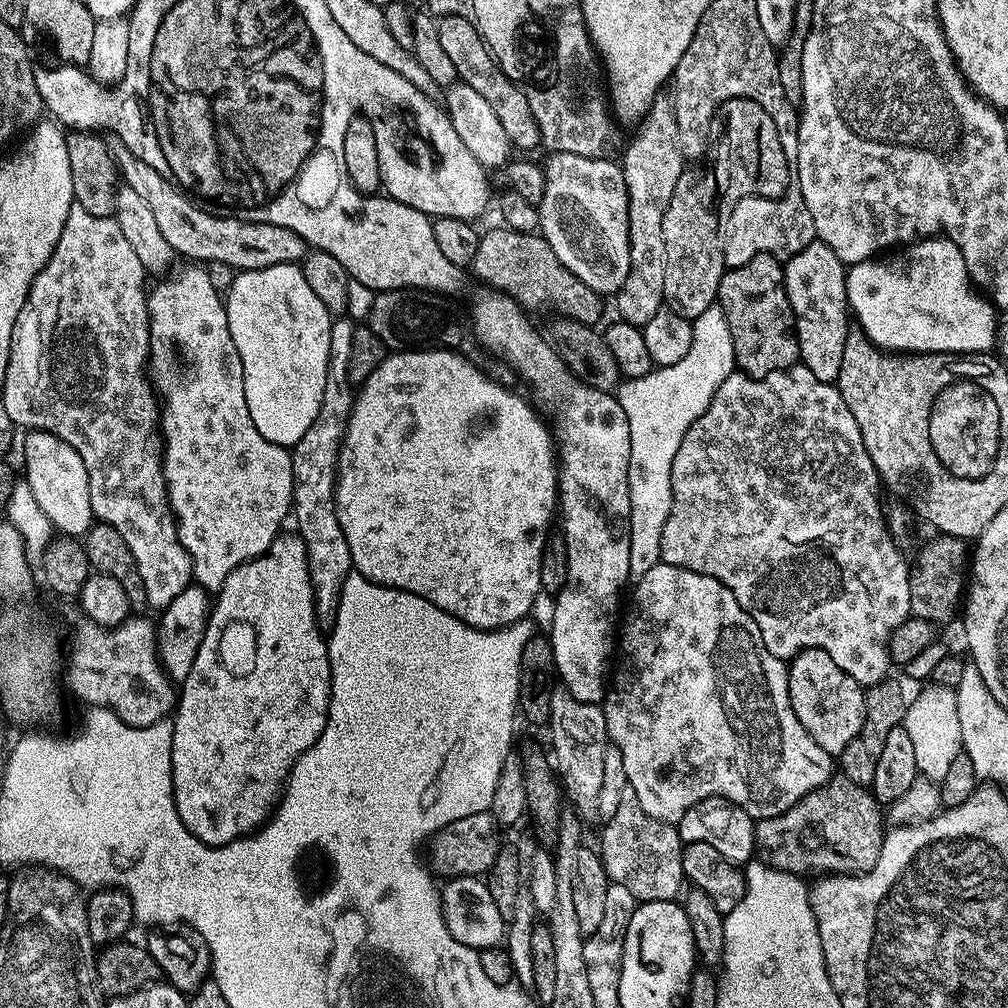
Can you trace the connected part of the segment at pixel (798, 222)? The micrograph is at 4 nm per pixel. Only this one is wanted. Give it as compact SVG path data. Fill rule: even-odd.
M789 190L780 199L762 196L742 198L733 206L733 213L725 231L725 269L746 266L750 258L758 254L770 254L777 258L787 258L798 254L817 239L814 218L806 210L806 202L799 191Z

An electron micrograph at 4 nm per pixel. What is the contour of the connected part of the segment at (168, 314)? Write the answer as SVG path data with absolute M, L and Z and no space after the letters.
M184 266L181 272L168 276L155 289L148 293L148 362L150 384L159 400L158 428L164 432L164 448L162 447L162 463L164 465L164 482L168 489L168 507L176 517L176 536L186 554L192 560L192 579L209 594L219 592L224 580L238 566L247 560L261 556L269 548L277 536L281 535L284 519L289 519L292 510L292 453L287 448L271 444L254 426L250 418L250 410L246 410L246 394L244 393L244 375L242 362L238 358L238 350L234 350L234 338L230 338L230 322L228 310L221 293L210 286L205 269L200 266Z

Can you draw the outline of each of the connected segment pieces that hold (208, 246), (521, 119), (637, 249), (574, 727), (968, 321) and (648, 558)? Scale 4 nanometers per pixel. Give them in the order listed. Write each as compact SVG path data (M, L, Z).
M112 134L107 137L108 153L116 163L116 171L123 187L134 190L158 222L158 231L166 242L170 242L173 253L177 257L185 256L188 262L224 262L241 272L262 270L266 266L279 264L300 264L310 249L294 230L286 230L284 226L270 226L253 220L237 220L234 217L220 216L196 204L191 196L185 194L172 181L162 178L158 170L146 166L142 158L138 158L118 138Z
M442 16L437 23L437 32L447 57L454 62L457 77L470 86L470 90L478 90L482 98L490 105L490 110L502 122L502 130L506 130L506 138L512 143L513 149L541 147L538 122L531 113L530 102L527 101L523 89L512 81L496 63L487 44L478 34L478 30L465 16Z
M658 94L654 98L654 102L650 106L650 110L645 114L643 120L640 121L638 127L635 129L636 137L632 141L627 141L626 147L623 149L622 167L624 169L624 181L626 182L626 190L628 191L628 225L630 226L630 272L626 278L626 282L620 287L620 291L615 293L614 300L616 300L616 308L619 319L624 320L628 324L632 324L638 329L643 329L646 322L650 322L650 318L654 318L654 314L658 314L658 310L665 307L664 302L664 279L666 278L666 242L662 242L662 218L666 214L666 206L670 206L670 198L674 194L674 186L678 186L678 178L686 170L686 157L678 142L678 122L675 121L675 102L671 95Z
M563 685L553 687L550 702L548 730L552 740L554 766L563 784L562 788L575 810L586 820L598 818L600 789L602 787L603 752L608 745L608 731L601 705L578 702Z
M943 234L930 236L926 240L917 240L903 250L880 254L873 259L851 265L846 272L846 290L851 315L855 323L856 320L860 323L857 324L859 331L863 332L876 347L893 354L917 352L988 354L997 347L997 309L972 283L968 267L962 258L962 250Z
M713 306L704 311L703 314L698 314L698 318L692 321L692 345L690 346L690 354L686 354L686 358L681 358L679 362L674 362L674 366L666 366L665 368L659 366L653 367L652 371L647 372L642 378L634 378L633 380L625 379L619 385L618 399L622 410L626 410L626 422L630 422L628 489L630 490L630 577L633 581L641 580L646 574L646 570L650 570L655 564L661 563L662 530L666 526L666 518L670 514L670 506L672 505L672 467L674 466L674 458L678 454L678 446L682 446L684 435L690 430L692 423L710 406L710 402L714 398L718 386L722 386L722 382L726 382L726 378L730 378L730 374L734 371L737 371L737 366L736 355L734 354L734 338L730 334L730 322L726 322L726 314L720 307Z

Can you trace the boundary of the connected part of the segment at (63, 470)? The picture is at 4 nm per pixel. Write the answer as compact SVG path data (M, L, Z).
M29 431L24 440L24 474L23 479L34 494L35 501L38 502L39 509L46 514L46 518L52 523L53 529L57 533L68 538L82 538L87 534L88 529L94 523L92 507L90 506L90 478L86 478L86 465L82 463L82 454L70 446L70 442L62 442L49 432Z

